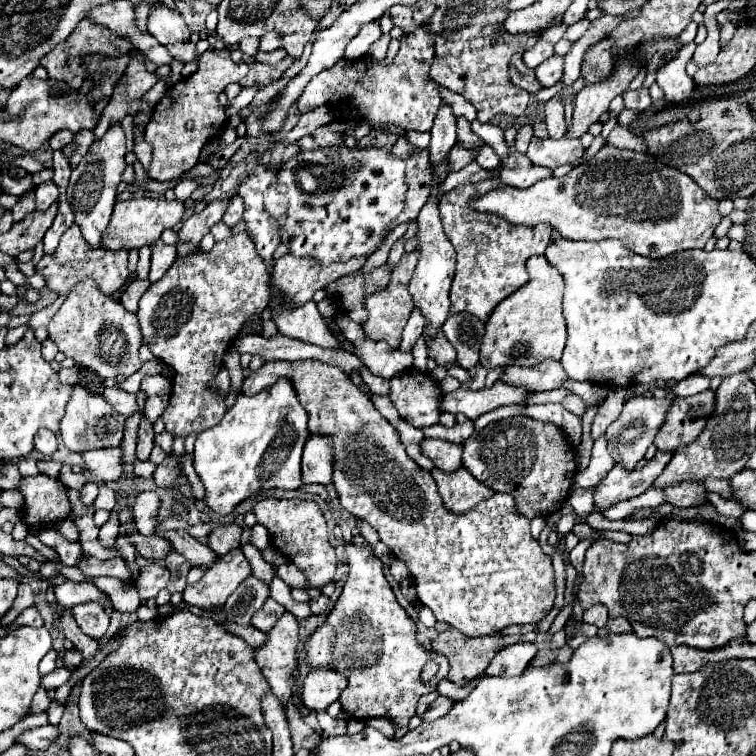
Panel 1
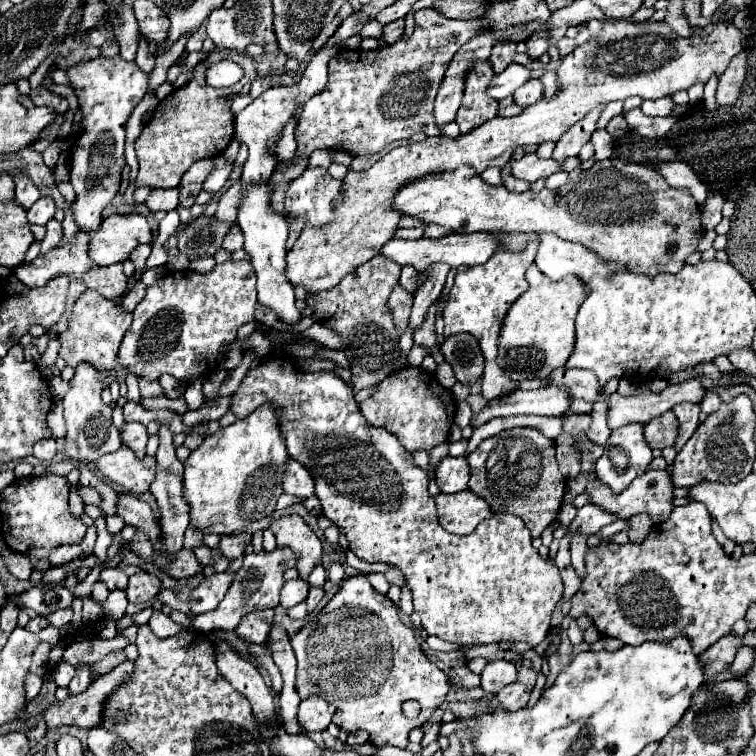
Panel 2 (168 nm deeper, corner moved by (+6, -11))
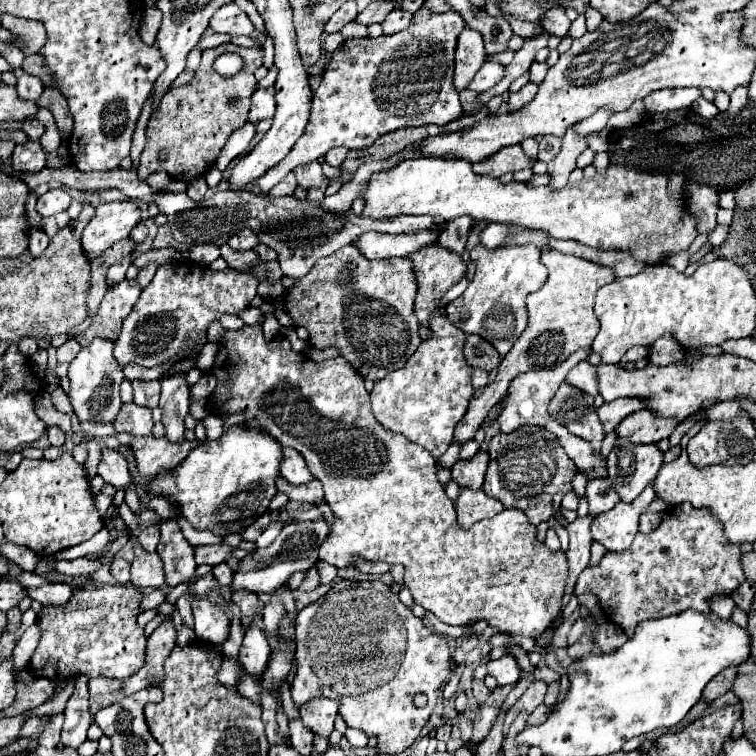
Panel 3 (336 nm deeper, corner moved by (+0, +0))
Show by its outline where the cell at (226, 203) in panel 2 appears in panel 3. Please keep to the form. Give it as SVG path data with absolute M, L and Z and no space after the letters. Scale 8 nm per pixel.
M421 7L413 13L413 21L405 31L381 35L377 39L347 39L333 53L331 65L321 77L321 85L313 93L311 119L305 133L293 145L283 161L263 173L253 183L255 189L269 193L297 165L317 161L329 149L343 145L349 149L371 147L377 137L401 127L439 125L463 115L459 95L453 89L453 55L465 21L459 13L431 13Z

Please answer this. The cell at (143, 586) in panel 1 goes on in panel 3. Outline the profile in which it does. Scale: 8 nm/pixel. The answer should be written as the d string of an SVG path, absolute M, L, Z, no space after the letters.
M135 545L135 559L131 563L131 583L137 589L159 589L165 583L163 563L157 553L147 553Z

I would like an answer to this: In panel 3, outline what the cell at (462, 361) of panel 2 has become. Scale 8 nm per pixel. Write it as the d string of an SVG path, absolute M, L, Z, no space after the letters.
M467 335L465 337L465 349L463 355L469 361L469 365L473 369L483 369L483 371L491 371L499 365L499 353L495 351L495 347L491 347L489 341L485 341L479 335Z

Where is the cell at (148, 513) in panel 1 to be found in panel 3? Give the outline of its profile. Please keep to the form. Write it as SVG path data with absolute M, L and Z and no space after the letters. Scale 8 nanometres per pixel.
M103 447L103 457L101 457L97 473L103 477L105 483L113 485L115 489L127 491L133 483L131 473L127 469L127 461L123 459L123 455L113 449L107 449L107 447Z

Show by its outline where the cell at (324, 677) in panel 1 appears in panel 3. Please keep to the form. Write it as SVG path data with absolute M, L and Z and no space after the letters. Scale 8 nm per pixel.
M317 697L317 699L307 701L307 705L301 707L301 719L313 733L321 737L329 737L329 733L333 731L337 709L339 709L339 701Z

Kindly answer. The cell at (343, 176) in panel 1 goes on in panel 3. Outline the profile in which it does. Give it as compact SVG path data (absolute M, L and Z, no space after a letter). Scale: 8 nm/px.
M311 161L307 165L299 165L299 169L295 169L297 175L297 185L303 189L315 189L321 185L323 181L323 171L321 171L321 163L319 161Z

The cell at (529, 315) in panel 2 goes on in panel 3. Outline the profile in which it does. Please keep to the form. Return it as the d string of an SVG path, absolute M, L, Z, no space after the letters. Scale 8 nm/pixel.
M549 251L541 257L541 263L549 269L547 283L527 295L527 313L529 313L529 323L527 329L521 333L521 337L515 341L513 349L505 355L501 365L497 367L499 373L491 385L478 389L473 393L467 407L467 413L455 427L455 441L465 443L473 439L475 431L481 427L485 421L487 413L501 401L503 393L507 391L509 381L525 371L541 371L541 369L555 369L561 365L571 353L591 347L591 341L595 339L599 331L599 321L595 319L593 313L593 299L599 287L611 283L615 279L613 269L595 265L591 261L583 261L565 253Z

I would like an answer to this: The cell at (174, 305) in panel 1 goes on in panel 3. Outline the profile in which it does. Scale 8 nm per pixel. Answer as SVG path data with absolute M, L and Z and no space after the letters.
M173 261L159 265L153 281L141 291L129 317L123 321L121 335L115 343L115 357L123 365L135 363L141 367L157 367L171 361L179 351L191 359L207 343L207 329L221 315L239 315L257 295L259 279L253 269L211 271L209 267L193 265L191 261Z

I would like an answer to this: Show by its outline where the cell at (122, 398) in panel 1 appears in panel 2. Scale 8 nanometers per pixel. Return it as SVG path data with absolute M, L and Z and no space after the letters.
M127 402L123 406L123 414L125 414L125 420L135 420L135 422L141 422L141 424L149 424L153 420L159 420L159 416L163 412L157 412L157 410L145 410L139 402Z

